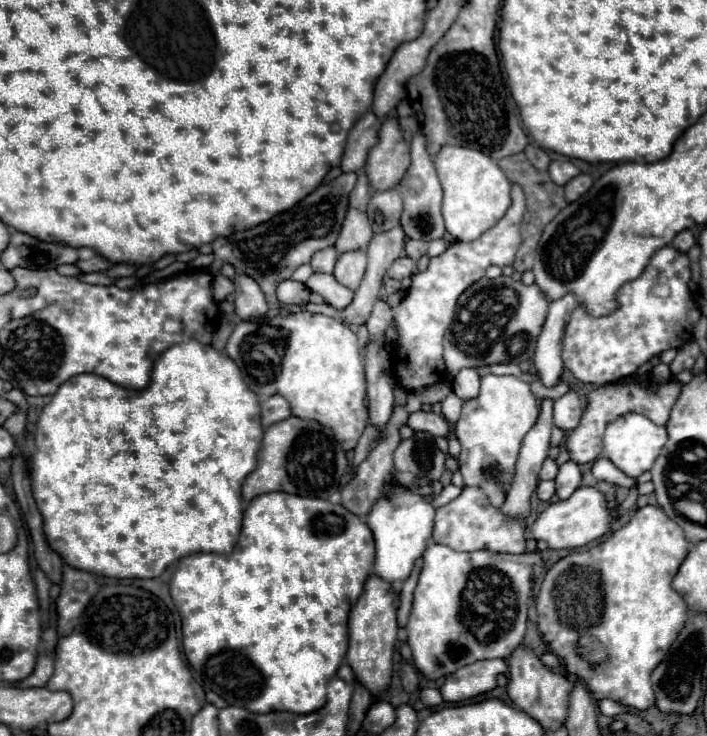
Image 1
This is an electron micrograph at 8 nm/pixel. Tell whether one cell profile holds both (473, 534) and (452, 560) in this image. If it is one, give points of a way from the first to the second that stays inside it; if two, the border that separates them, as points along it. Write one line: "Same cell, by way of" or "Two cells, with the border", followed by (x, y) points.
Two cells, with the border (432, 541), (447, 545), (461, 552), (479, 550), (507, 554), (524, 554), (526, 552)

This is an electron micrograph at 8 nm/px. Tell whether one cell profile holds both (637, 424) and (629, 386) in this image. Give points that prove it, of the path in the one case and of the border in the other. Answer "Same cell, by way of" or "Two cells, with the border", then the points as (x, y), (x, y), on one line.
Two cells, with the border (603, 444), (603, 436), (608, 423), (622, 415), (626, 415), (626, 413), (641, 413), (648, 417), (650, 421), (656, 423), (656, 425), (666, 426)

